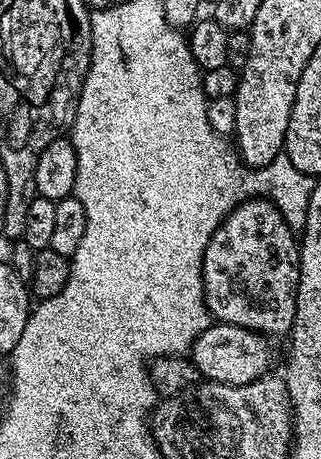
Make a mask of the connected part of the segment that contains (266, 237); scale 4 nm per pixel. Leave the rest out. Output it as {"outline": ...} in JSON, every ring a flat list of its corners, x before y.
{"outline":[[250,197,242,205,236,205,225,216,225,222,215,231,215,235,211,235,211,243,207,243,205,254,203,255,203,287,205,288,205,302,210,314,222,325,234,325,235,327,250,329,256,333,263,333,270,339,276,339,276,337,284,338,289,330,293,328,295,307,297,306,297,284,300,278,301,247,298,234,295,232,293,226,285,222,285,217,281,214,280,209,272,201,263,197]]}

